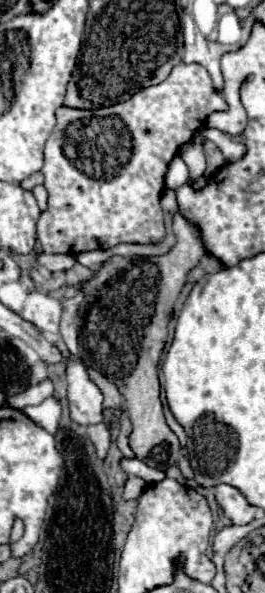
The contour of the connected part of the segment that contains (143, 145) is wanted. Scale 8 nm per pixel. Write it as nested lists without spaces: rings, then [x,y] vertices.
[[[178,64],[170,76],[150,88],[140,90],[138,94],[134,94],[132,98],[128,98],[126,102],[118,102],[114,106],[106,106],[106,108],[98,108],[98,110],[80,110],[80,108],[58,108],[56,110],[56,118],[58,124],[54,128],[54,132],[50,134],[50,138],[46,140],[46,148],[44,148],[44,166],[42,166],[42,176],[44,176],[44,188],[48,190],[48,208],[40,214],[38,218],[38,240],[42,244],[44,252],[62,252],[62,254],[80,254],[80,252],[88,252],[88,250],[106,250],[112,248],[120,242],[136,242],[136,244],[150,244],[150,242],[158,242],[164,238],[164,218],[162,218],[162,210],[160,210],[160,196],[164,192],[164,176],[168,172],[168,164],[174,158],[176,150],[190,142],[194,132],[200,130],[206,124],[208,114],[216,112],[216,110],[226,110],[226,102],[224,98],[214,90],[210,74],[206,72],[206,68],[202,68],[200,64]]]

